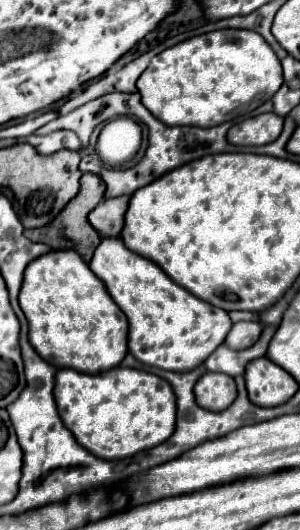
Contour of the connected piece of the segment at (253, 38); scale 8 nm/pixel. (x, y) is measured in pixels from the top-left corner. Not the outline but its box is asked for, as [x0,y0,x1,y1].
[136,30,282,128]

